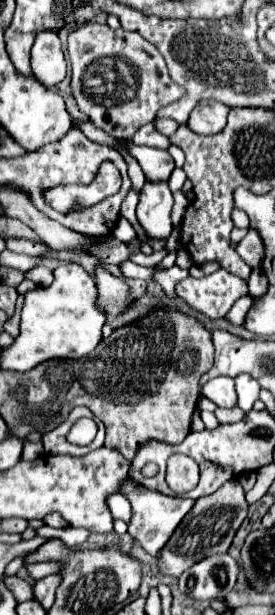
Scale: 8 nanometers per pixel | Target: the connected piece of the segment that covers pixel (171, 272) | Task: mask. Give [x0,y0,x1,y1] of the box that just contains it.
[153,266,189,298]

